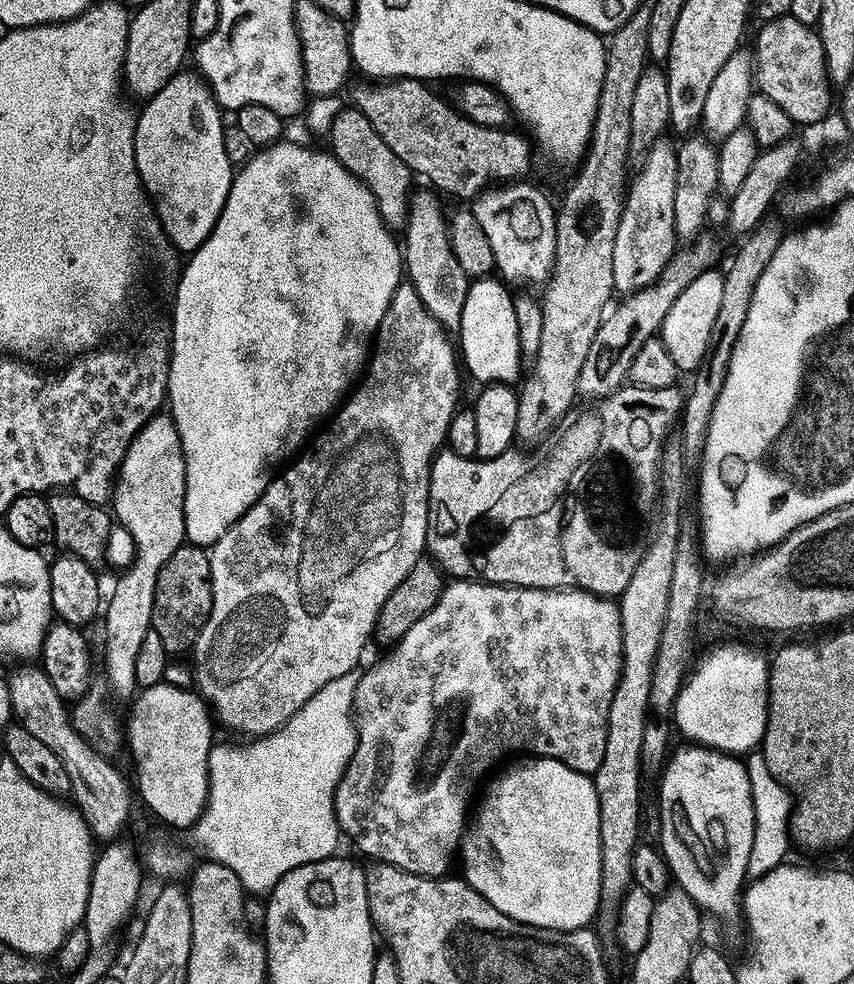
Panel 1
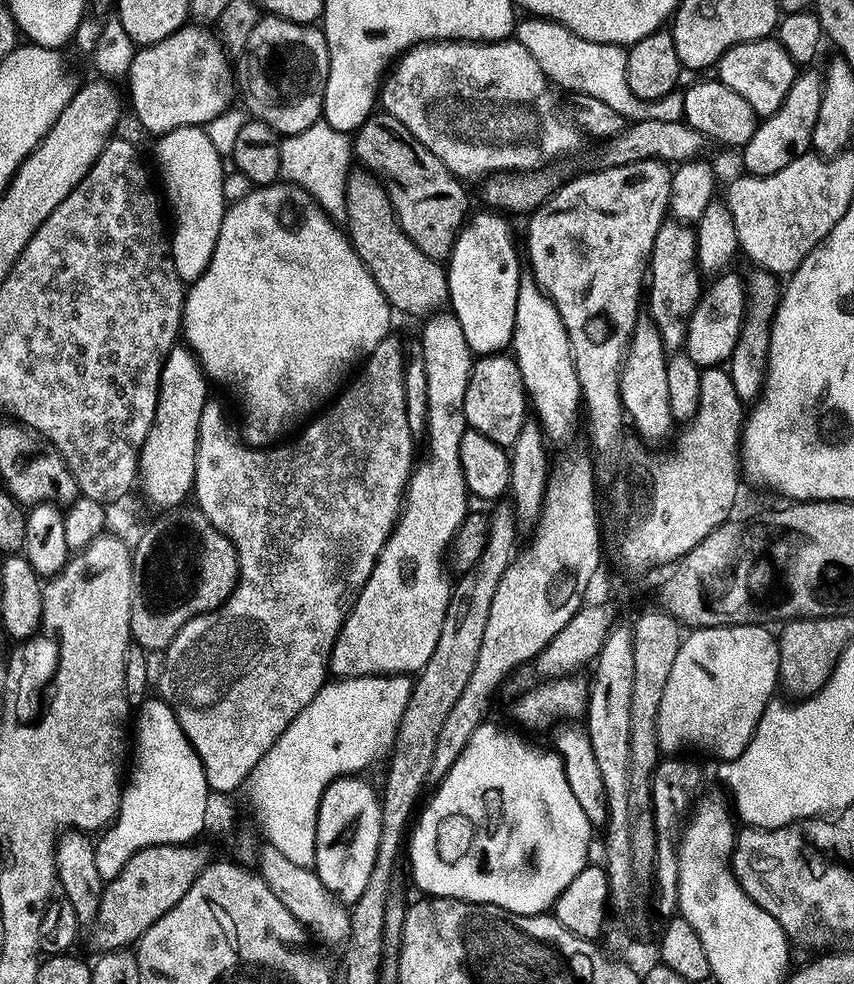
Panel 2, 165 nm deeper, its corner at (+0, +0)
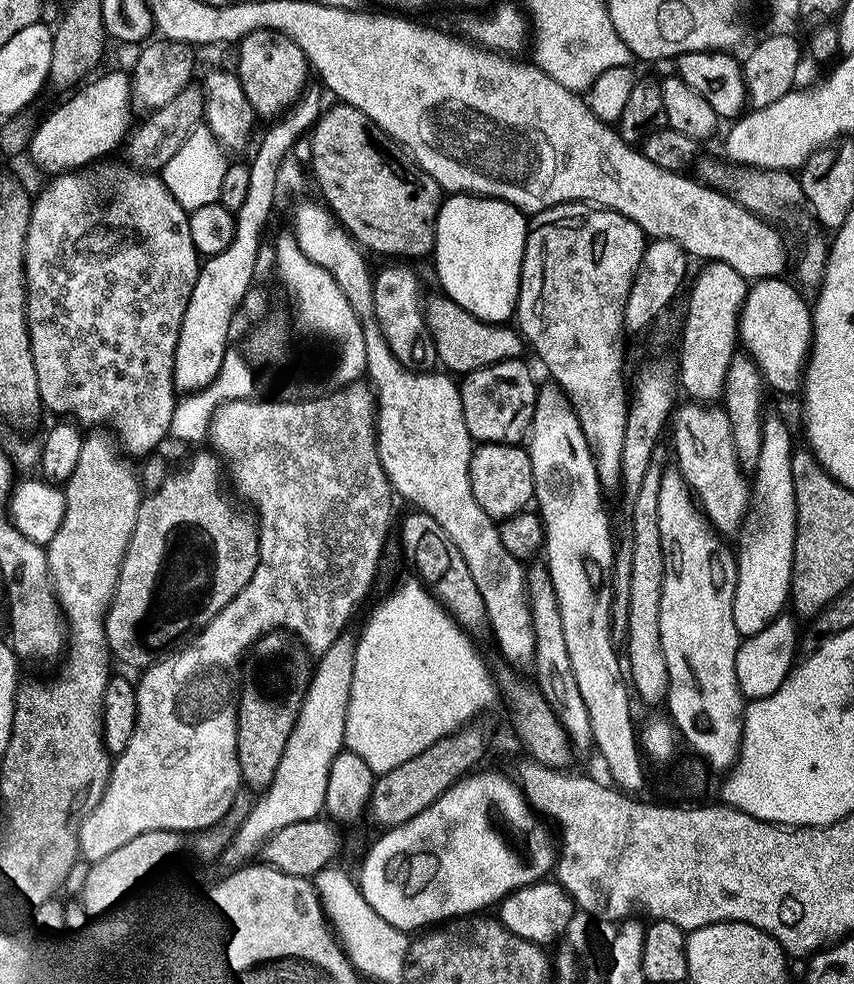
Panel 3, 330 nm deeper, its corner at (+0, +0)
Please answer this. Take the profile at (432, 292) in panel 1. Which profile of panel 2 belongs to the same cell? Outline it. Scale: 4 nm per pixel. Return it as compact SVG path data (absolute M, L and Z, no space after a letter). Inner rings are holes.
M440 310L435 314L429 315L427 319L423 321L423 324L424 329L420 332L420 349L418 349L418 355L426 366L426 406L428 407L428 431L426 433L426 441L428 440L428 457L426 457L421 464L419 461L419 463L415 465L412 475L409 476L408 485L405 488L404 503L401 505L400 517L395 527L392 529L391 535L388 536L388 540L379 552L379 557L376 559L374 570L371 571L370 578L367 579L362 590L354 599L352 607L349 608L347 617L339 630L338 638L335 639L329 660L329 673L339 679L419 673L425 664L427 664L428 660L430 660L430 656L432 656L438 644L438 638L440 638L445 615L447 613L447 606L449 605L452 582L451 579L448 580L446 576L446 574L448 575L446 569L447 548L449 544L451 544L453 537L456 536L457 530L460 528L470 510L470 505L468 505L470 493L465 486L465 476L462 474L462 466L458 458L458 442L462 442L462 434L465 428L468 427L466 414L464 413L464 403L466 402L466 382L470 382L470 370L472 369L474 353L471 346L466 342L466 334L462 334L462 326L458 322L458 318L453 316L451 311Z

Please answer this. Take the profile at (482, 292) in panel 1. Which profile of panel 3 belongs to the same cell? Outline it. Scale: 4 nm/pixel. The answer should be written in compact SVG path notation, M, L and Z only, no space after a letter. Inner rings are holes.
M452 194L447 197L440 205L440 213L436 219L436 276L440 279L440 284L444 287L443 295L457 303L462 309L484 320L488 324L501 324L511 321L516 310L516 299L520 293L520 271L522 270L522 258L524 257L524 247L528 237L528 220L525 213L515 208L513 204L508 204L504 200L496 200L493 196L474 196L471 194Z

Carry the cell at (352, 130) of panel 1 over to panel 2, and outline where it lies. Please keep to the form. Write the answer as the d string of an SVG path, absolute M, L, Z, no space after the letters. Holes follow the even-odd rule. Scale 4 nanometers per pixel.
M364 168L353 169L346 186L346 234L371 276L395 311L427 317L445 307L448 277L445 267L415 246L399 228L393 204L384 185Z

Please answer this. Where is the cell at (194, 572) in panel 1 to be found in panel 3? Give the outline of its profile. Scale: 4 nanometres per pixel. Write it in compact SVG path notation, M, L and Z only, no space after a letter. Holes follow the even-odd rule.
M207 451L194 453L149 496L147 493L138 506L134 530L120 563L116 588L108 603L108 613L104 615L104 633L111 655L135 670L147 668L158 654L202 631L244 589L258 566L260 530L253 513L224 493L220 485L222 461L215 451Z

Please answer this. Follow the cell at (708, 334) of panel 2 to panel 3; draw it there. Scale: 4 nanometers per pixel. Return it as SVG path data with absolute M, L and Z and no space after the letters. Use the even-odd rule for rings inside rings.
M763 278L749 287L744 308L740 311L738 340L743 351L752 357L767 387L769 384L780 392L799 393L812 347L812 310L809 301L806 302L800 297L801 289L795 283L787 284L786 281L784 278Z

